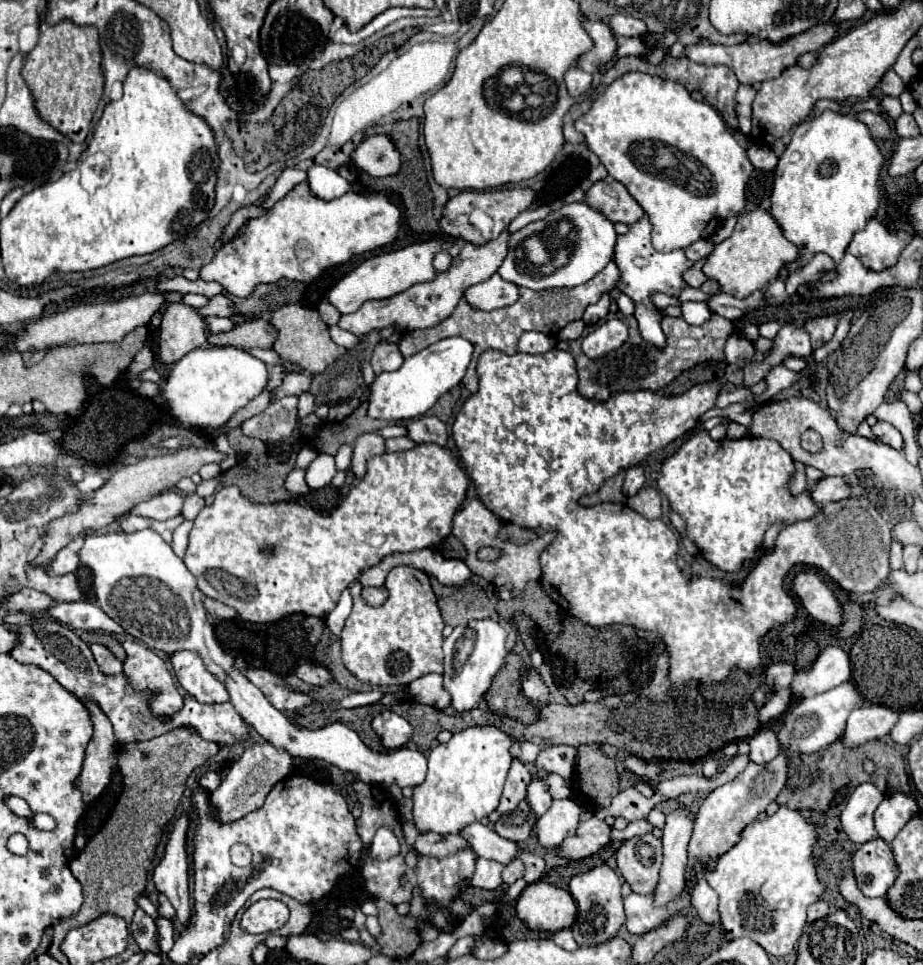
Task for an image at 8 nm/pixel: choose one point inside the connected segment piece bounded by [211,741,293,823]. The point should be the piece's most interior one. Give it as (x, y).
(249, 780)

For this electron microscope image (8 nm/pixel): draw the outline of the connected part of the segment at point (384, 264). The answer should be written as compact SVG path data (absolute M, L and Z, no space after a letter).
M429 239L429 241L407 245L407 247L397 249L397 251L373 255L373 257L365 259L359 267L355 267L351 273L347 273L341 281L337 281L337 285L333 285L333 289L329 291L327 299L341 313L353 313L365 301L371 301L371 299L389 299L389 297L393 297L393 295L409 289L411 285L415 285L419 281L433 281L435 275L437 275L437 271L433 267L433 257L443 247L445 247L443 239Z

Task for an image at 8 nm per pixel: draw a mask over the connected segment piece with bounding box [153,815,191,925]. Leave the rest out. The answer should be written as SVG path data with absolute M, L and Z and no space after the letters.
M179 817L173 823L169 833L165 857L155 867L153 881L159 893L167 895L171 905L177 909L177 919L181 925L189 923L191 905L189 905L189 865L185 851L185 835L189 829L189 817Z

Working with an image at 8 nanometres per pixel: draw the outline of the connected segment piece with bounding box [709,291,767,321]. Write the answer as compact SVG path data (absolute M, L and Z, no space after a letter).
M755 291L751 297L741 299L741 301L735 299L735 297L731 297L731 295L727 295L727 293L717 293L717 295L711 297L709 307L711 307L713 313L717 313L717 315L729 319L729 321L735 321L743 313L753 311L753 309L759 309L765 303L767 303L765 301L765 291Z

